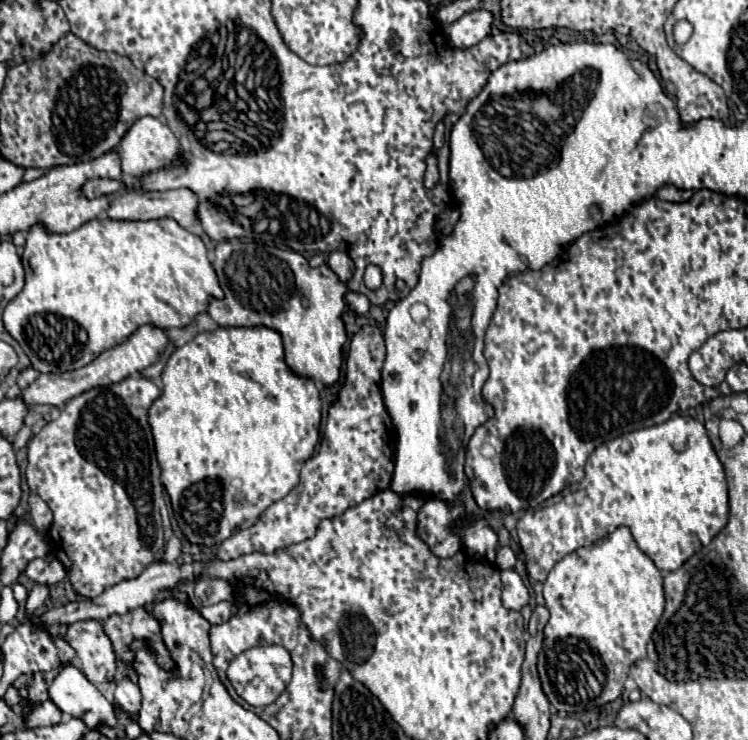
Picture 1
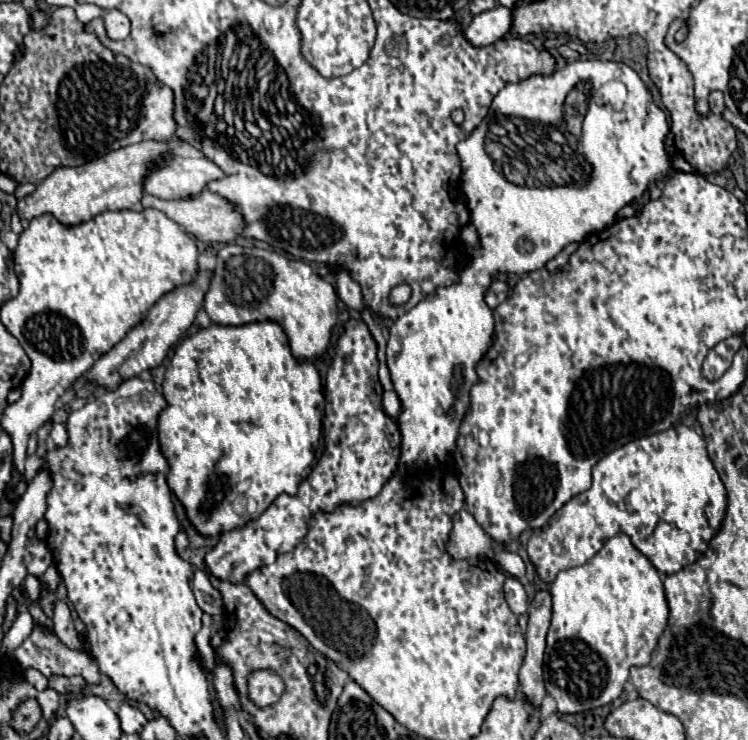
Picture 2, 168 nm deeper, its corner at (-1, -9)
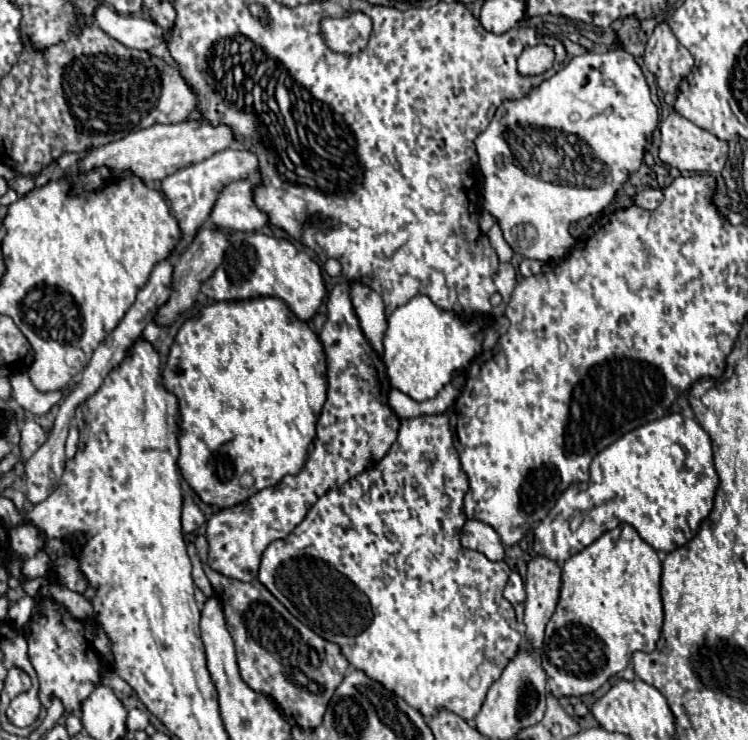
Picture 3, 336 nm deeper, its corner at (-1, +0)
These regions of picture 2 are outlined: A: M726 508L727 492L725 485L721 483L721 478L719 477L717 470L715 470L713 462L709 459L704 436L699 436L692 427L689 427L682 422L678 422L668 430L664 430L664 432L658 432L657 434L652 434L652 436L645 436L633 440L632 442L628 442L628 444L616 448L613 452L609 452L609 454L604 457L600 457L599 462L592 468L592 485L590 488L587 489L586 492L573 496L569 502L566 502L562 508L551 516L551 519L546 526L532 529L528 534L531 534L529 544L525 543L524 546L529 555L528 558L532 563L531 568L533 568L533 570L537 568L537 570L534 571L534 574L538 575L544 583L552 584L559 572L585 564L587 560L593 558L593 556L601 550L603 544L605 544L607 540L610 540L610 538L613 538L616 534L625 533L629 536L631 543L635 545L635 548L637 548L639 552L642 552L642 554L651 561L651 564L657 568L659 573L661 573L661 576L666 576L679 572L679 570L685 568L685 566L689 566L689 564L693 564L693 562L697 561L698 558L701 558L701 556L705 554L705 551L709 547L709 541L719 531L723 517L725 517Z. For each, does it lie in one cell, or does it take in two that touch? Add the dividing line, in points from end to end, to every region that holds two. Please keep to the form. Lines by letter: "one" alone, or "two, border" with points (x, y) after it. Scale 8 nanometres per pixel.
A: one

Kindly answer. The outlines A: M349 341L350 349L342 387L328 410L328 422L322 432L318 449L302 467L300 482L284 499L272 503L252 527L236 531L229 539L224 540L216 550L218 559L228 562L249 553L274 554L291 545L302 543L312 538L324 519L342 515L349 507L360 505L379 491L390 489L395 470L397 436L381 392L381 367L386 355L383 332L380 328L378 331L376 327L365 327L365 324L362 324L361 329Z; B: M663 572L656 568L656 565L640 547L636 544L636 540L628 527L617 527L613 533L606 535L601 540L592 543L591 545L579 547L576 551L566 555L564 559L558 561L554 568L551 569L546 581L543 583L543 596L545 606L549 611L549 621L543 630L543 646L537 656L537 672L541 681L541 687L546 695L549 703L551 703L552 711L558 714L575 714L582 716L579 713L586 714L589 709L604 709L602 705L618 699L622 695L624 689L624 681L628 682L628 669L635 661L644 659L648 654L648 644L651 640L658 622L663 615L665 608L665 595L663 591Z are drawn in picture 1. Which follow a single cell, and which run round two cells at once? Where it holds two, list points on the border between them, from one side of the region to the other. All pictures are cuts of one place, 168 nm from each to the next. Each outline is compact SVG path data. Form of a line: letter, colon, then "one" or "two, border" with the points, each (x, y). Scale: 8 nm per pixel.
A: one
B: one

